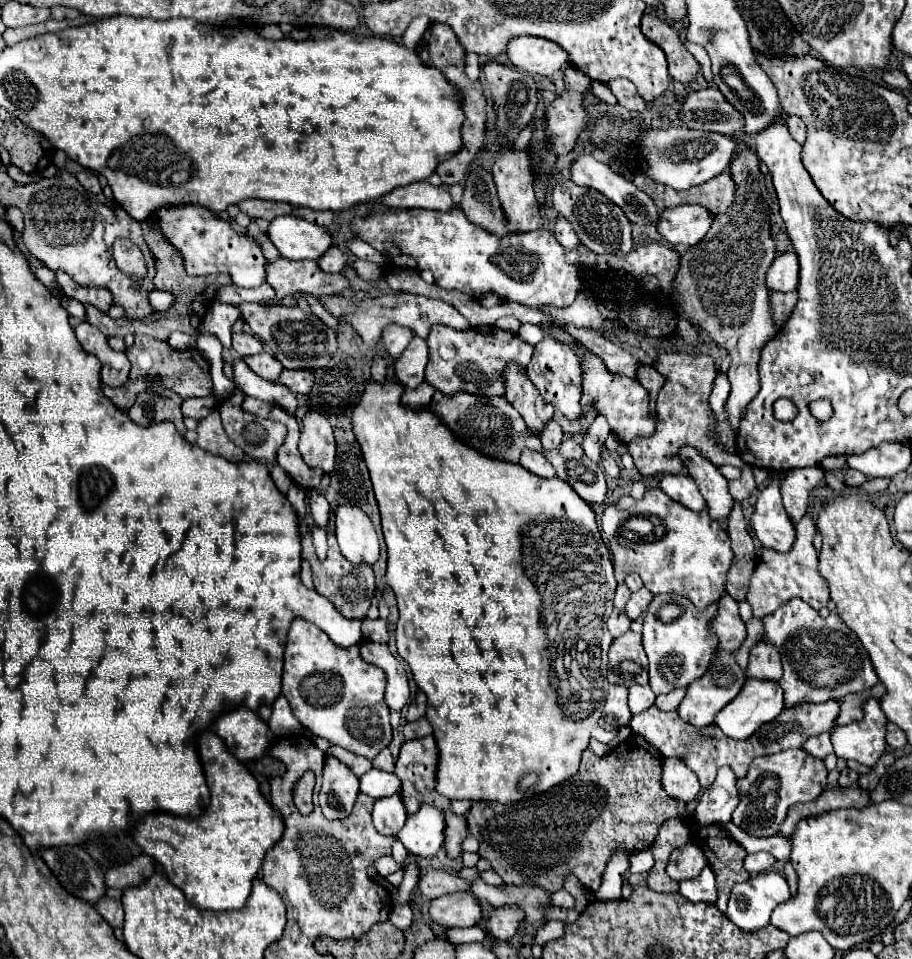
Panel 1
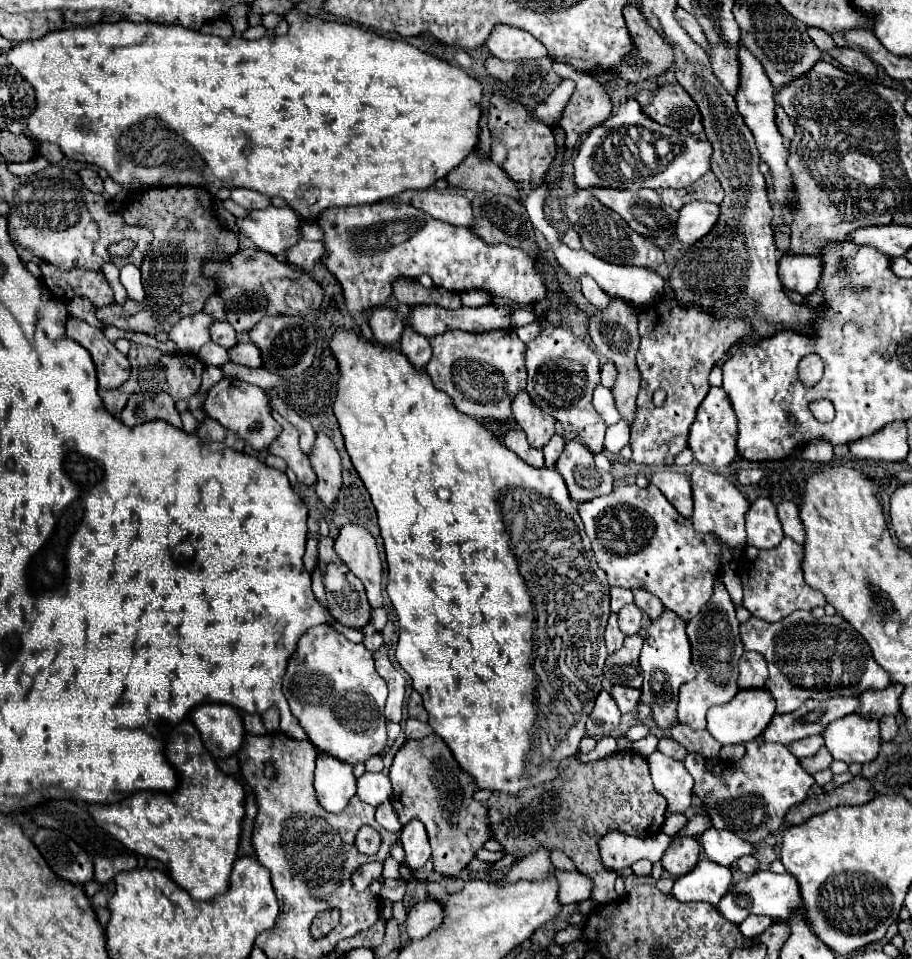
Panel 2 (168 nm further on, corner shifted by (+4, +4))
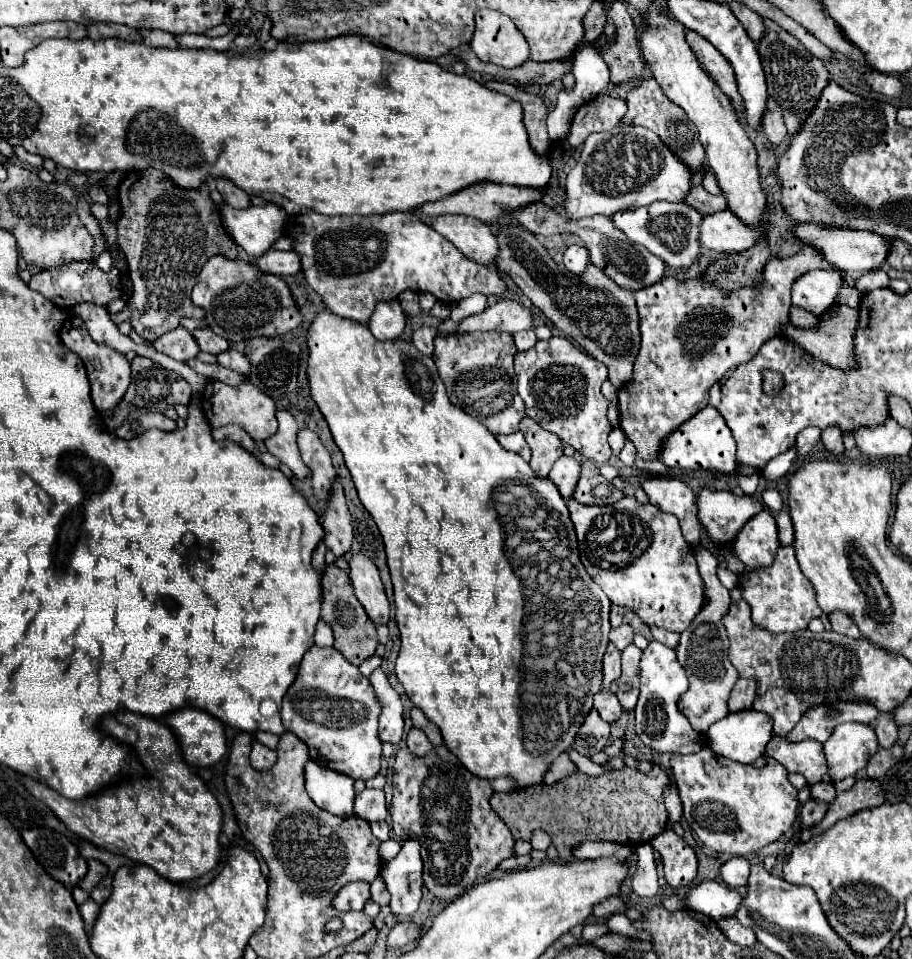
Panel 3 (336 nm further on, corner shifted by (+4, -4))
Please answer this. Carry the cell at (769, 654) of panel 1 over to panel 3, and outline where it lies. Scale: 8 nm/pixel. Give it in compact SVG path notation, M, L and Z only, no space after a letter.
M739 678L737 684L731 690L731 698L729 698L729 710L737 712L737 710L745 710L753 706L757 694L757 682L751 678Z

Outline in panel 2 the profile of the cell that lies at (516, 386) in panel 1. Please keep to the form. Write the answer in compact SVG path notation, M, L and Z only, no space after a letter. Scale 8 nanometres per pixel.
M527 392L517 394L511 408L513 408L515 422L527 432L529 444L541 450L549 442L549 438L555 434L555 420L549 418L549 414L537 410L537 406L533 406Z

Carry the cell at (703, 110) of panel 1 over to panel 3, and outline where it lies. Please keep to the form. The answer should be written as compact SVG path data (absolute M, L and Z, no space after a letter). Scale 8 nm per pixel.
M643 78L641 84L633 90L629 90L627 94L627 114L623 116L623 122L625 124L641 124L649 130L653 130L655 134L659 134L659 138L687 164L691 166L691 170L695 170L695 178L693 178L693 184L701 184L701 176L703 176L703 162L705 162L705 152L703 152L703 146L697 138L697 130L695 126L689 122L687 114L675 104L671 102L661 86L657 86L657 80L655 78Z

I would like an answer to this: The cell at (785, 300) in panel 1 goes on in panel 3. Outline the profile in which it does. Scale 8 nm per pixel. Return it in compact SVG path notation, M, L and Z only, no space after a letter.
M795 305L790 307L789 318L793 325L802 328L810 328L817 323L817 318L814 315Z

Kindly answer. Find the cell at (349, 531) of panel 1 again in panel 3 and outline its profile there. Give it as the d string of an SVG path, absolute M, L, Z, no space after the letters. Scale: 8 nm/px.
M361 552L351 554L349 578L355 588L355 596L365 606L373 624L387 624L389 620L389 600L383 590L377 566Z

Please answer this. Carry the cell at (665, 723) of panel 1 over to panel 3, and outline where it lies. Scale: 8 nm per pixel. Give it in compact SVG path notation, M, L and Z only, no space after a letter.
M837 702L829 706L813 706L803 714L803 718L785 738L789 742L801 742L805 738L825 742L837 724L851 720L871 724L877 714L877 708L867 702Z

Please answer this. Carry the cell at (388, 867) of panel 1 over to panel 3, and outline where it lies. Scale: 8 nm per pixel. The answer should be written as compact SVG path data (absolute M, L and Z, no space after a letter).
M351 882L345 884L333 900L333 906L347 912L347 910L363 910L365 902L369 900L369 882Z

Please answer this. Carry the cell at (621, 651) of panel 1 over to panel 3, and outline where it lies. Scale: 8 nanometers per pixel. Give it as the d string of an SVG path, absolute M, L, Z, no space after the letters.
M629 644L623 650L623 674L611 686L611 692L619 698L619 702L625 710L633 710L637 704L639 660L641 660L641 650L635 644Z

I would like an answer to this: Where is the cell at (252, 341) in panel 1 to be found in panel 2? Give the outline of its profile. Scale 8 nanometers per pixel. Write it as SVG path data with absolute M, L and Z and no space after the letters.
M213 322L211 324L211 340L223 348L231 348L237 344L235 330L229 326L229 322Z

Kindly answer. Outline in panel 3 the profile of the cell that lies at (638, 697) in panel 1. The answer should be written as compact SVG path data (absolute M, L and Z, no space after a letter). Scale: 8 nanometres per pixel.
M601 690L601 692L597 692L595 694L595 704L593 704L597 710L599 710L599 714L601 714L601 718L605 720L605 722L615 722L615 720L619 720L619 716L623 714L623 708L621 708L621 704L617 702L617 696L613 696L611 692L607 692L607 690Z

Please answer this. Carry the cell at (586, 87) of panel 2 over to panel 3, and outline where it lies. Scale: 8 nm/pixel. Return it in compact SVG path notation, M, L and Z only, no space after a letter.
M599 94L593 100L579 106L575 112L575 118L571 122L569 130L569 144L579 146L585 142L585 138L593 132L605 132L619 124L619 120L625 116L627 106L625 100L613 98L609 94Z

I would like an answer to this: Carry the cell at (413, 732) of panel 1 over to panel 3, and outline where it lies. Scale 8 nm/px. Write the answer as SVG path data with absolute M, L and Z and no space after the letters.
M411 728L409 734L407 734L407 748L415 754L415 756L425 756L433 744L427 740L425 732L419 730L419 728Z

